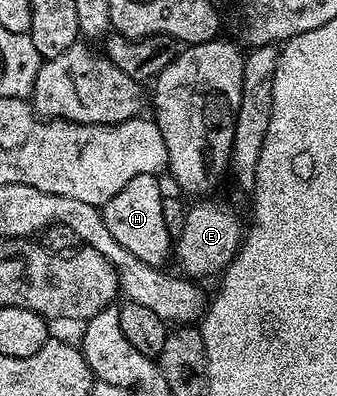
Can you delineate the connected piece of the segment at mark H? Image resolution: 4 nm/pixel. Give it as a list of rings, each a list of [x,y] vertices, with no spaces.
[[[140,174],[115,193],[103,208],[105,224],[111,229],[111,237],[119,241],[139,257],[139,261],[147,261],[147,265],[160,268],[165,258],[170,258],[171,248],[174,246],[174,236],[167,229],[167,221],[163,221],[163,190],[160,180],[151,174]]]

